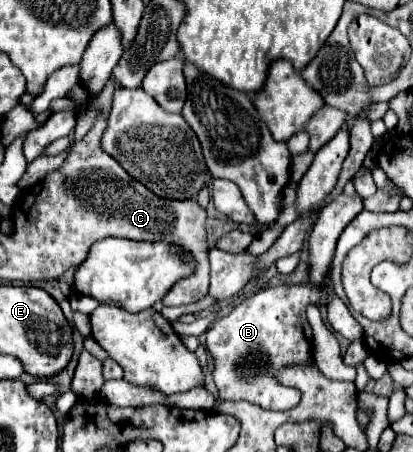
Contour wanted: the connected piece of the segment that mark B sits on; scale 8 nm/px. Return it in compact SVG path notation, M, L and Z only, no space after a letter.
M307 284L265 288L209 328L207 350L215 358L213 378L221 400L245 400L267 410L289 410L299 402L301 392L277 384L275 374L283 366L309 362L313 332L305 308L315 300L327 300L327 294L321 288L311 290Z

